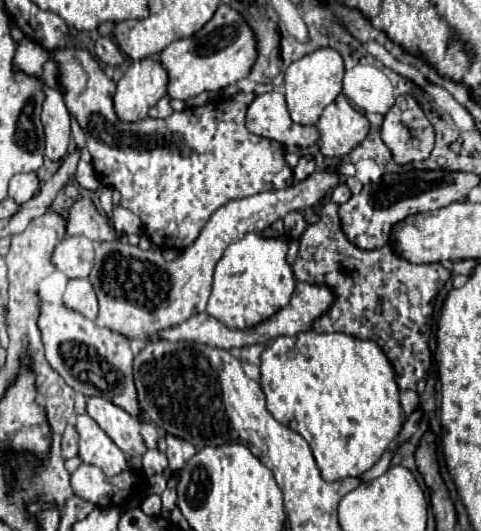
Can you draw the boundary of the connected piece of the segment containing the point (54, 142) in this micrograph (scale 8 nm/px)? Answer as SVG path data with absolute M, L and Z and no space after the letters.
M46 87L42 123L46 131L46 157L50 161L60 161L68 153L70 113L64 105L62 95L50 87Z

